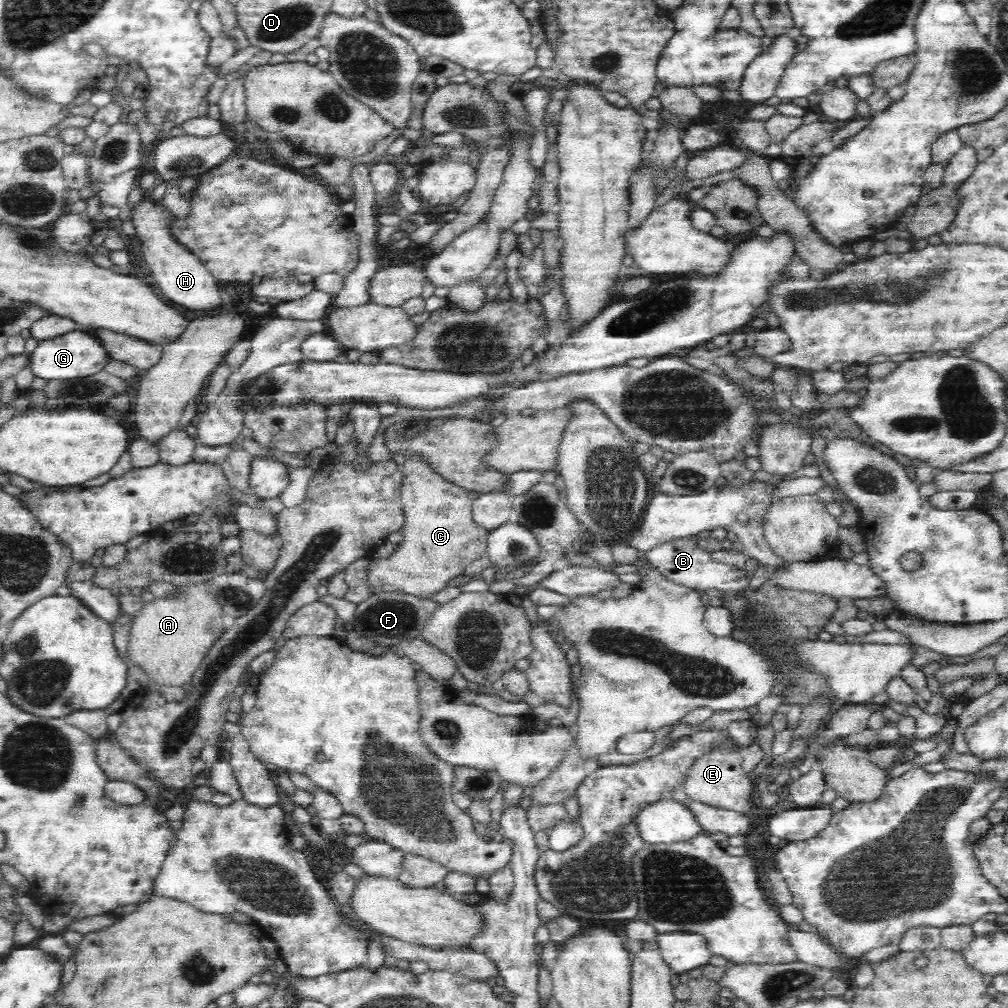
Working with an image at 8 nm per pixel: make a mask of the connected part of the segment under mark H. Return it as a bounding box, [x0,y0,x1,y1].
[133,201,224,312]

